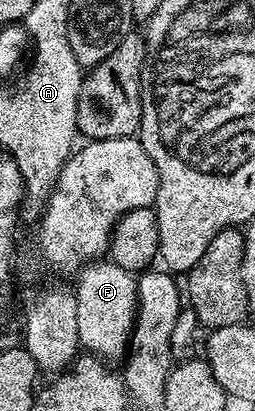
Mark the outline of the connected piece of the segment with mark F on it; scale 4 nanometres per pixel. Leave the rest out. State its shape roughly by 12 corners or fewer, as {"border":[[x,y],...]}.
{"border":[[88,262],[74,287],[80,348],[125,355],[136,314],[133,273]]}

